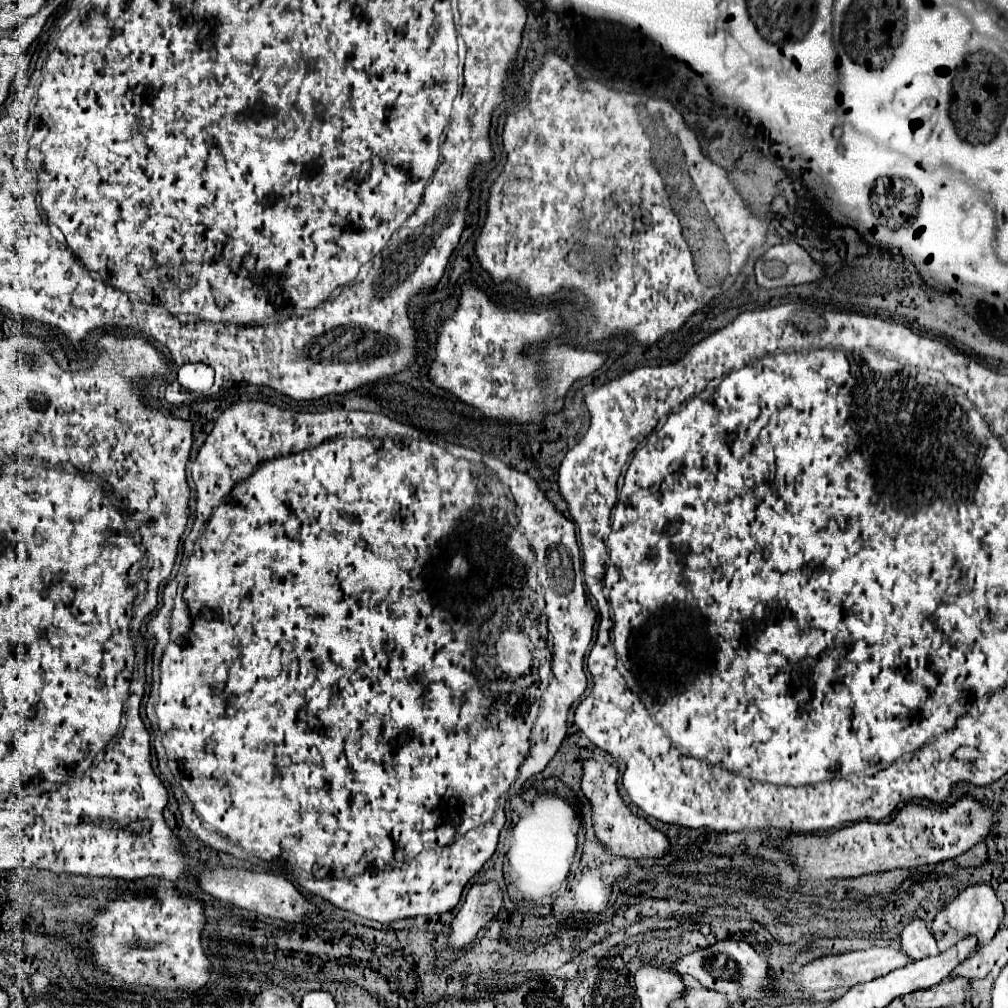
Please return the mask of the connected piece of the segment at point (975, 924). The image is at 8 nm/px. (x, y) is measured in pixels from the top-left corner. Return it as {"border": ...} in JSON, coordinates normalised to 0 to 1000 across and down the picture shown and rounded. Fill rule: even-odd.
{"border":[[[969,877],[969,879],[963,879],[957,885],[953,885],[943,897],[939,897],[930,907],[930,911],[926,915],[926,925],[938,927],[941,923],[947,923],[951,929],[967,929],[969,940],[973,940],[973,938],[981,937],[981,933],[985,933],[987,925],[993,919],[993,913],[995,913],[995,897],[989,893],[985,881],[979,877]],[[951,909],[953,909],[953,915],[949,915]]]}

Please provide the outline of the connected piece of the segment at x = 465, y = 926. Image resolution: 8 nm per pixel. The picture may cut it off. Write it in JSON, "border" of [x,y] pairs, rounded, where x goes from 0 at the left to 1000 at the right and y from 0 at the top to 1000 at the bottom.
{"border":[[[493,875],[469,877],[461,889],[461,895],[453,909],[447,915],[447,923],[443,929],[443,942],[459,942],[463,940],[473,925],[481,921],[499,897],[499,885]]]}

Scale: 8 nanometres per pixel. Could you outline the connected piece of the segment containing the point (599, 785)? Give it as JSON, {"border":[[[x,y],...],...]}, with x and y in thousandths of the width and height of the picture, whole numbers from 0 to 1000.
{"border":[[[584,752],[578,756],[578,770],[576,770],[576,784],[582,790],[588,806],[588,819],[590,819],[590,831],[610,849],[610,851],[658,851],[664,847],[664,831],[650,823],[644,815],[632,809],[626,808],[626,804],[620,800],[618,792],[612,784],[612,760],[604,758],[602,754]]]}

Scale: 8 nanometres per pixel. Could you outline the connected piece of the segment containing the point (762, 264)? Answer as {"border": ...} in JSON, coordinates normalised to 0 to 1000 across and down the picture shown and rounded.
{"border":[[[789,240],[765,244],[749,260],[749,278],[753,286],[801,282],[814,276],[816,266]]]}

